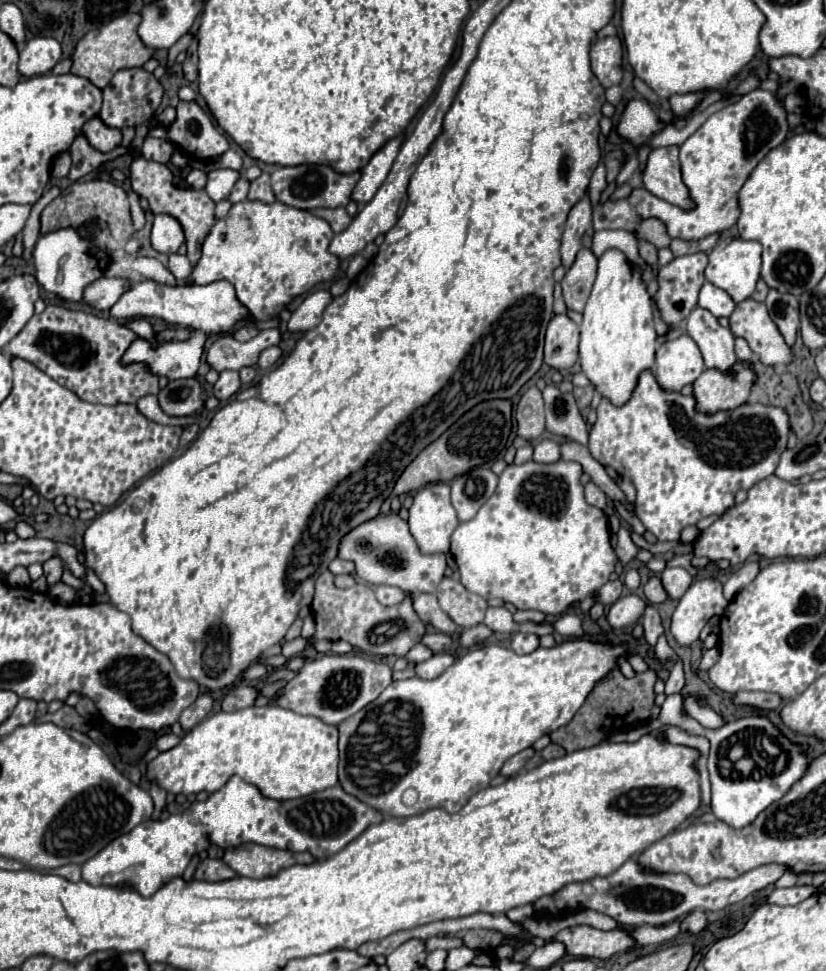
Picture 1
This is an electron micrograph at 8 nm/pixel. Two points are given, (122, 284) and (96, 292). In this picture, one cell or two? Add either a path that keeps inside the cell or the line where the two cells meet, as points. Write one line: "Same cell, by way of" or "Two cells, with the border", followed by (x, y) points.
Same cell, by way of (109, 286)

